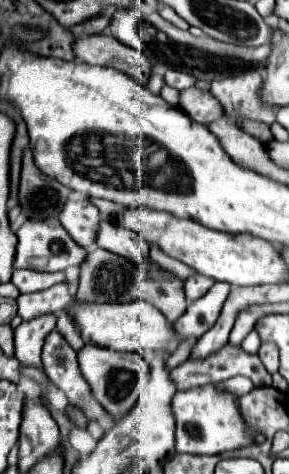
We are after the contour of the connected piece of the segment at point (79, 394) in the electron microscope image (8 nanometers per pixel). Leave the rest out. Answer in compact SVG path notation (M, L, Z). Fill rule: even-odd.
M53 332L47 336L45 340L45 348L43 348L43 370L45 374L67 394L69 402L79 406L91 420L97 420L99 416L107 416L107 412L97 404L97 400L93 400L93 394L89 390L89 384L85 382L85 378L81 376L81 370L79 370L79 362L77 362L77 352L73 352L63 340L61 340L61 334L59 332Z

